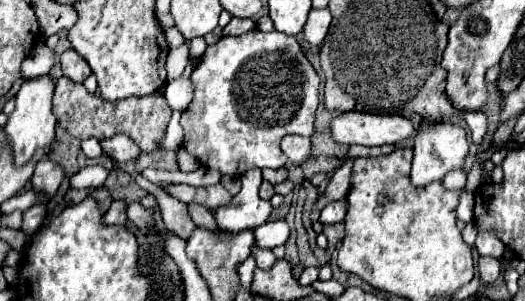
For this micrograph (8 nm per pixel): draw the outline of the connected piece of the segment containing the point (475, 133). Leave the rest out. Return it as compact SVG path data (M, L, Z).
M466 112L464 114L464 120L470 126L472 142L478 146L480 140L484 138L484 132L486 132L486 116L482 112Z

